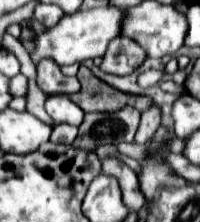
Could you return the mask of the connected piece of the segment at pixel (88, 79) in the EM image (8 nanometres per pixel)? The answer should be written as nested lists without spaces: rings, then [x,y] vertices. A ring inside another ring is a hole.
[[[84,64],[78,70],[78,80],[82,84],[80,92],[68,94],[68,98],[84,112],[116,112],[124,106],[134,106],[136,110],[144,112],[152,104],[150,96],[126,94],[108,86],[106,82],[98,80]]]

